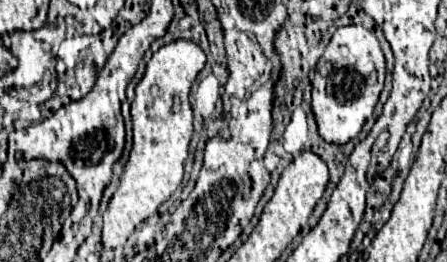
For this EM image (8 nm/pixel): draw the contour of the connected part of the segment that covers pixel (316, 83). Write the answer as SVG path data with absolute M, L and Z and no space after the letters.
M361 25L339 27L325 47L323 57L317 61L311 81L311 109L319 135L327 143L335 145L345 145L349 139L357 137L365 121L373 115L373 107L383 89L383 81L385 57L377 37Z

